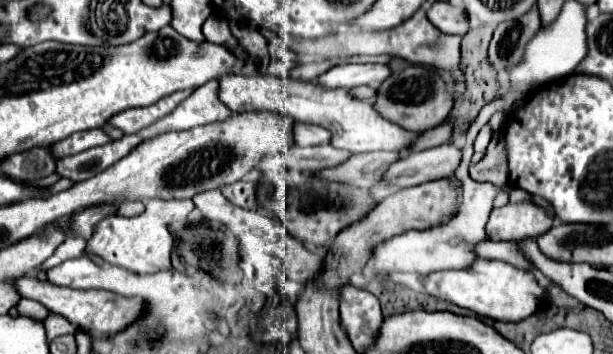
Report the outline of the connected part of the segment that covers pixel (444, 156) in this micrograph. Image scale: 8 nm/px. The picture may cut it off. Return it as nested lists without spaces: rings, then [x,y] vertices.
[[[442,144],[432,150],[414,152],[406,158],[396,160],[380,178],[376,186],[368,190],[368,194],[380,202],[392,192],[398,192],[402,188],[418,186],[424,182],[440,180],[456,172],[458,164],[462,160],[462,150],[454,144]]]

